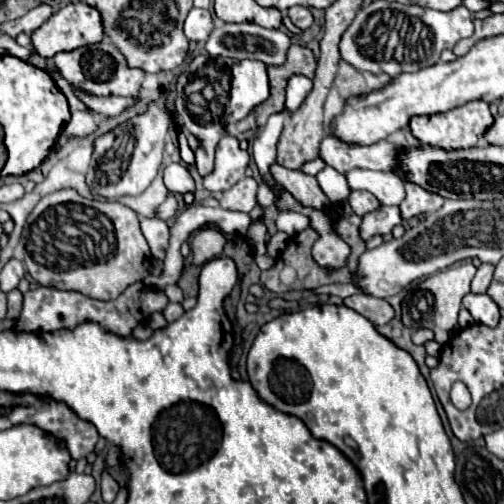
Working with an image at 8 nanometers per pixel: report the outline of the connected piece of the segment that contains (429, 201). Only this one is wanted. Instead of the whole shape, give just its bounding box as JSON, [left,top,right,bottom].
[399,182,445,220]

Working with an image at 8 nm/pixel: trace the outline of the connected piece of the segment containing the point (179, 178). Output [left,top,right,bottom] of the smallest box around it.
[165,164,195,194]

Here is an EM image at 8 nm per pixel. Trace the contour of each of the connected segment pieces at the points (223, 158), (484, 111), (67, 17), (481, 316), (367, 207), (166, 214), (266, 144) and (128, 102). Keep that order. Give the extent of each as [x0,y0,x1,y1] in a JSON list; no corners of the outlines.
[[203,134,249,192],[411,100,493,150],[31,2,103,58],[463,294,499,328],[347,193,379,216],[157,194,177,220],[253,108,289,176],[75,90,137,116]]

